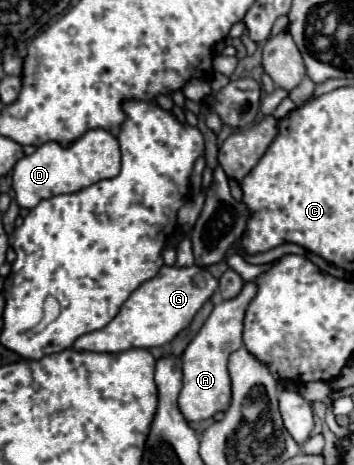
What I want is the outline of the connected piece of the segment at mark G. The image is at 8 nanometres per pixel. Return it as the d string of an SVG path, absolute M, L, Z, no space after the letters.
M162 265L158 275L142 283L120 307L120 313L100 331L92 331L76 339L74 349L78 351L96 351L96 353L120 353L132 347L152 349L170 343L180 331L184 331L202 305L218 289L218 279L214 279L202 267L168 267Z

